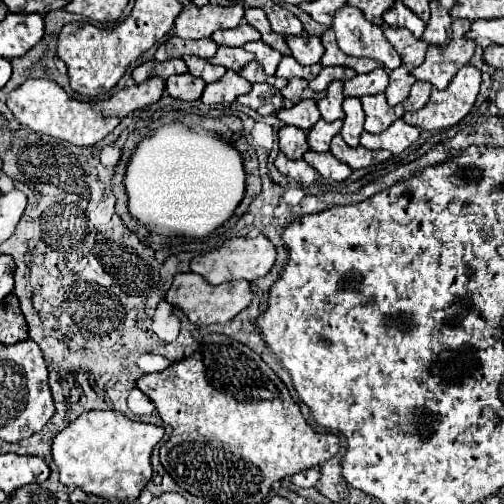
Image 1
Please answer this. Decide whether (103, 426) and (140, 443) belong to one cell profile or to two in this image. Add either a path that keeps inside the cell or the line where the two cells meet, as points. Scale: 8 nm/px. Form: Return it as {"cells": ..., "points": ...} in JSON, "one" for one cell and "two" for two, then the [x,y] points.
{"cells":"one","points":[[118,441]]}

